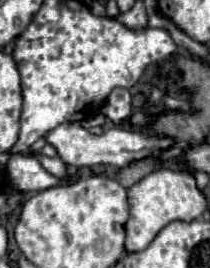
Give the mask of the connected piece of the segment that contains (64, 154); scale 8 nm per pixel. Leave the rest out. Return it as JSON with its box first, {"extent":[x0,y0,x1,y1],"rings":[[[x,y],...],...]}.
{"extent":[46,122,172,168],"rings":[[[70,122],[70,124],[60,124],[54,130],[48,132],[46,142],[52,144],[58,150],[58,156],[76,168],[82,166],[94,166],[94,164],[110,164],[116,168],[122,168],[134,160],[142,160],[148,156],[158,156],[164,148],[168,148],[172,144],[170,138],[158,138],[154,134],[144,134],[138,130],[122,130],[122,128],[112,128],[106,134],[94,136],[90,134],[86,128],[82,128],[78,122]]]}

